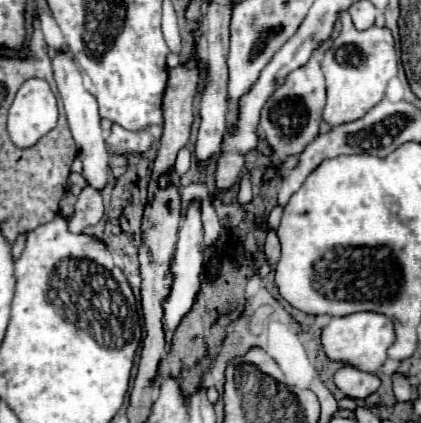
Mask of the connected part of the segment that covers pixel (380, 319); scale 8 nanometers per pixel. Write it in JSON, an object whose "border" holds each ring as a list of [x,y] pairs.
{"border":[[[357,312],[343,318],[331,318],[331,322],[321,332],[325,356],[341,364],[353,364],[353,368],[361,368],[361,372],[379,370],[387,360],[387,348],[393,344],[393,340],[395,340],[393,322],[383,314],[375,312]]]}

